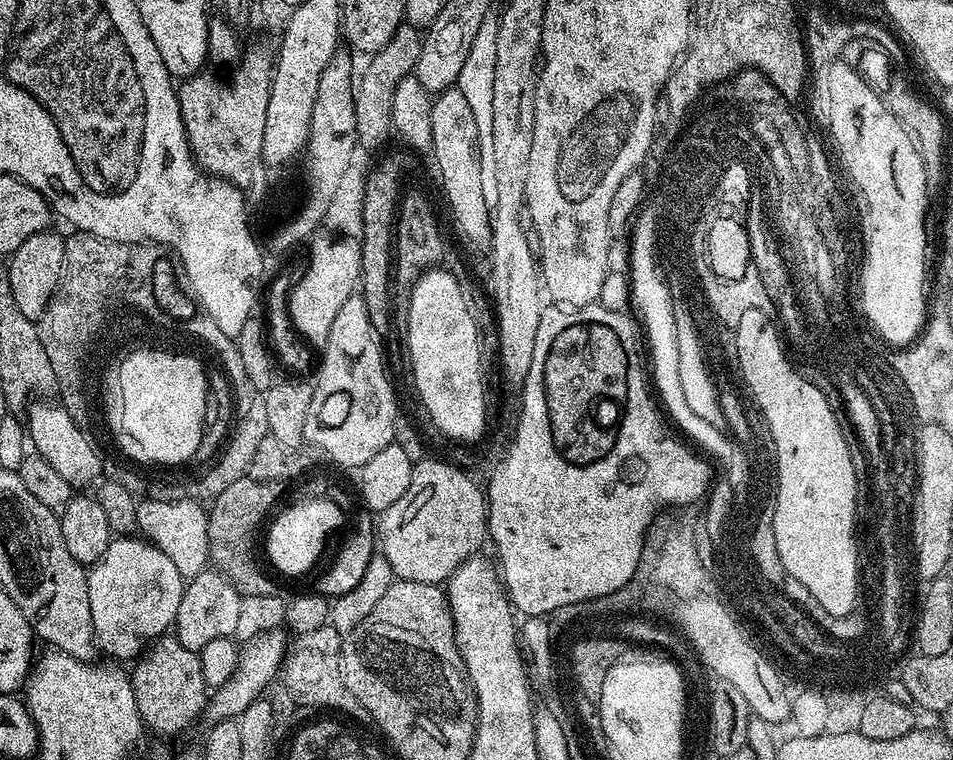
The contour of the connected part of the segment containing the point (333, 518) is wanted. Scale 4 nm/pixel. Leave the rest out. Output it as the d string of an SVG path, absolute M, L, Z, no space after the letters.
M327 498L300 500L283 508L271 517L267 525L268 560L284 576L304 576L319 562L332 531L346 518L346 512Z

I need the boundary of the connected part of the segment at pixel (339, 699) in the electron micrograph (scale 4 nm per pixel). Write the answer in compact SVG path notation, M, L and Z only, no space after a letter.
M329 623L323 624L318 630L310 630L310 634L296 636L287 645L282 665L282 679L291 685L292 692L300 700L309 701L310 709L333 708L336 712L354 714L359 711L352 703L352 697L345 692L344 685L340 682L340 671L337 661L340 659L340 645L342 637L338 630L334 630Z

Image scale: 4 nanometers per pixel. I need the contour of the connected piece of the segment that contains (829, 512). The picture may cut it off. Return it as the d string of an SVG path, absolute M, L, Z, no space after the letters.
M750 309L742 315L735 328L734 355L738 365L738 371L744 375L744 380L748 383L748 388L752 391L752 396L756 399L756 404L761 408L762 418L772 420L772 433L774 434L775 444L780 444L782 453L782 473L780 477L780 510L777 512L777 528L774 530L774 541L777 543L778 556L781 559L782 566L785 568L789 577L795 580L799 587L805 593L815 596L823 610L830 610L831 614L838 615L840 612L850 611L852 604L852 588L856 588L856 568L858 564L852 564L852 547L856 544L851 540L848 534L848 527L852 524L852 468L848 465L852 461L854 449L851 448L849 437L842 434L838 426L838 418L834 418L834 410L830 410L830 402L818 390L818 386L811 384L806 379L803 372L799 371L790 359L786 351L785 341L778 331L777 325L772 325L773 317L762 309Z

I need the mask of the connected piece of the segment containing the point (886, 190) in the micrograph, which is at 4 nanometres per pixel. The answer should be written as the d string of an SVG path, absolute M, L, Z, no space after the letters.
M833 62L829 64L824 73L824 92L828 95L828 128L832 131L834 148L844 148L844 157L840 160L848 160L850 170L848 172L856 172L856 180L860 180L860 188L864 188L864 196L868 196L868 204L872 216L868 216L868 248L862 253L864 261L860 264L860 304L864 307L863 319L874 329L875 335L879 337L885 345L888 346L907 346L912 343L919 332L916 330L916 324L920 324L920 308L924 307L924 301L921 299L921 293L925 290L930 280L930 273L924 268L924 245L927 244L927 227L923 225L923 220L928 217L928 209L930 201L928 201L928 192L930 186L926 182L926 170L922 166L922 158L920 152L916 148L915 142L912 140L911 134L902 126L902 122L898 122L898 118L894 118L894 114L890 114L890 110L878 98L878 94L874 94L874 90L870 90L870 86L851 63L842 64L843 62Z

